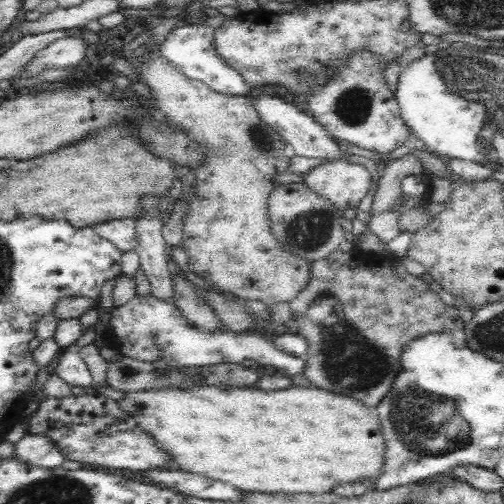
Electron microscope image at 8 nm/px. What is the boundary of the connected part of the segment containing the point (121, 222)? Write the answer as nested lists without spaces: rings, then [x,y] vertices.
[[[132,218],[110,219],[92,227],[98,236],[112,242],[119,252],[128,252],[136,246],[135,222]]]

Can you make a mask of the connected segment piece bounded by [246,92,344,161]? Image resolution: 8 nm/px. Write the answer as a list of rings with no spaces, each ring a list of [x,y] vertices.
[[[248,92],[246,95],[249,102],[254,104],[254,111],[258,112],[258,119],[262,119],[262,122],[276,130],[294,155],[306,158],[331,158],[338,161],[344,156],[332,136],[326,133],[324,127],[312,116],[298,110],[292,103],[262,92]]]

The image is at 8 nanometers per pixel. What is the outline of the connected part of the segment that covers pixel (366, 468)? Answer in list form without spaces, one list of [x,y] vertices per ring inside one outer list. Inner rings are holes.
[[[198,386],[198,388],[154,388],[154,390],[140,390],[140,392],[124,391],[124,396],[115,400],[116,406],[120,410],[124,410],[130,415],[137,426],[140,426],[146,434],[149,434],[153,441],[165,450],[165,454],[170,454],[169,462],[174,469],[182,470],[182,472],[194,472],[194,474],[202,474],[210,480],[218,480],[218,482],[226,482],[236,490],[243,492],[284,492],[284,493],[310,493],[318,494],[326,492],[333,488],[334,485],[349,484],[349,482],[359,481],[363,476],[373,479],[385,462],[385,441],[382,440],[382,432],[378,426],[378,418],[374,414],[368,412],[368,408],[364,408],[361,402],[356,399],[346,397],[345,395],[333,394],[320,388],[284,388],[284,390],[260,390],[254,386]]]

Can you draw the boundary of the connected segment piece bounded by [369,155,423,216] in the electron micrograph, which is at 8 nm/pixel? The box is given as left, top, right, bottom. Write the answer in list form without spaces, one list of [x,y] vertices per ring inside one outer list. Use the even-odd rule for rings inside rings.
[[[412,155],[388,163],[382,170],[382,178],[372,200],[369,214],[376,216],[392,211],[396,200],[403,194],[404,178],[414,174],[422,175],[422,169],[421,163]]]

